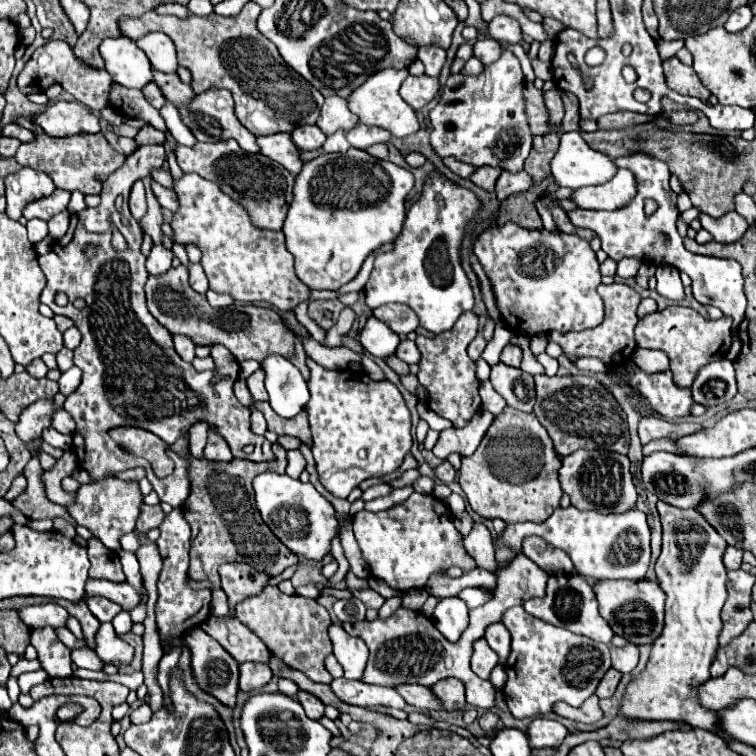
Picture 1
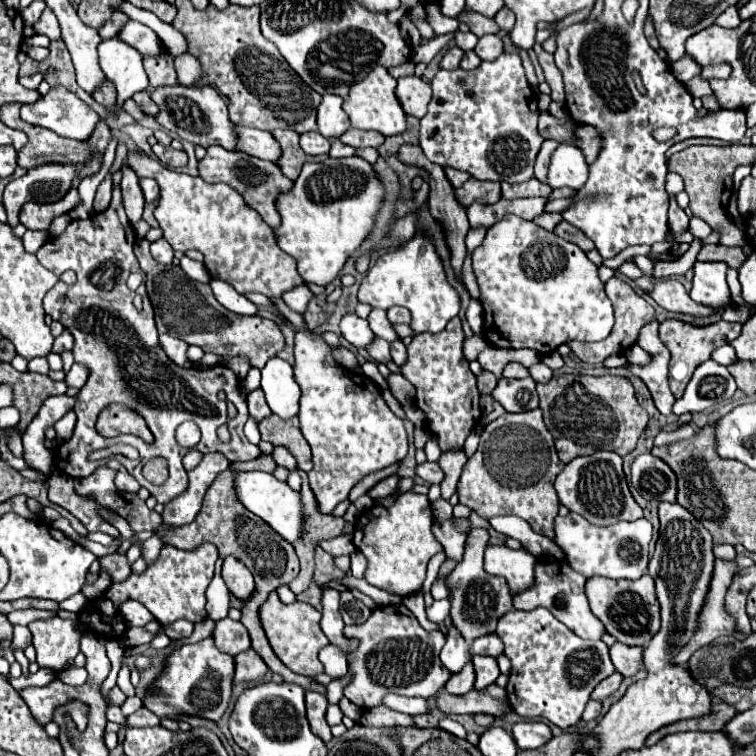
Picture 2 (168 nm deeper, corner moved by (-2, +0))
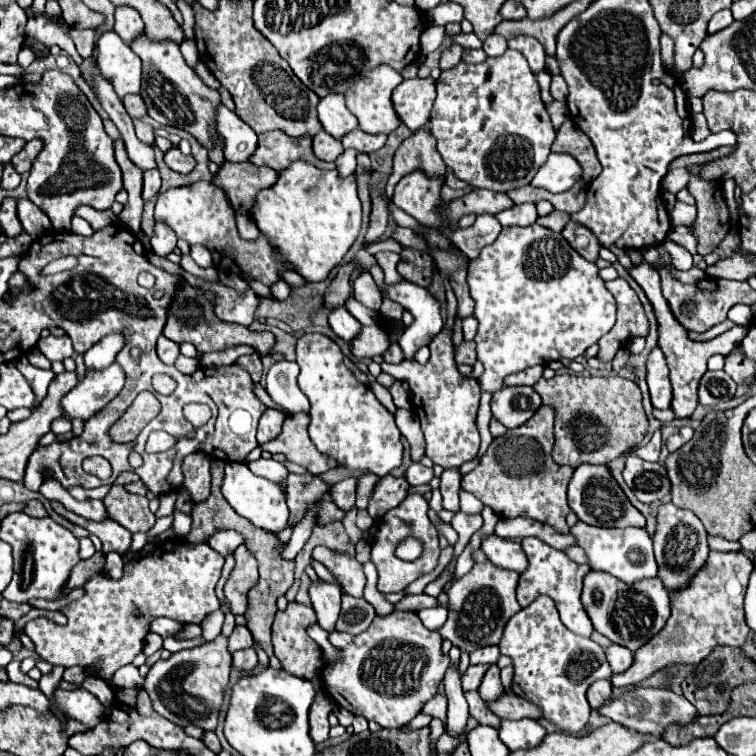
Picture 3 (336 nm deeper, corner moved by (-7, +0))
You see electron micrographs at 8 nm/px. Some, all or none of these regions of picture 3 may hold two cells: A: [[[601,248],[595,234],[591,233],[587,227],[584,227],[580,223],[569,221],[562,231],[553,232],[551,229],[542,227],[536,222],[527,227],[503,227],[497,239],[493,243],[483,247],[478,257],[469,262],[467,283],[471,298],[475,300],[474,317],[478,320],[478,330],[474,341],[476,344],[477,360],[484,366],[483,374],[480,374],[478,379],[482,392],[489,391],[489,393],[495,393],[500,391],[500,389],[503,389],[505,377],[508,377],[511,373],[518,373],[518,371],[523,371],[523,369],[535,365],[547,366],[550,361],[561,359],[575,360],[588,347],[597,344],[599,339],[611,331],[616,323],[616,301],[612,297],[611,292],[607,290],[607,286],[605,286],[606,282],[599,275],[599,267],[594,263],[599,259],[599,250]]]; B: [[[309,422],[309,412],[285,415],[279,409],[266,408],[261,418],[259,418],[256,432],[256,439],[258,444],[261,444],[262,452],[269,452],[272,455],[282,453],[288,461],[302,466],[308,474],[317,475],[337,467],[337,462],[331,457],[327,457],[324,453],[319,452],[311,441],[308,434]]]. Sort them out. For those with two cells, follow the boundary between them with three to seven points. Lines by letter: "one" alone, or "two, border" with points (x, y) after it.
A: two, border (560, 231), (560, 234), (576, 252), (593, 262)
B: two, border (286, 415), (278, 434), (261, 444)

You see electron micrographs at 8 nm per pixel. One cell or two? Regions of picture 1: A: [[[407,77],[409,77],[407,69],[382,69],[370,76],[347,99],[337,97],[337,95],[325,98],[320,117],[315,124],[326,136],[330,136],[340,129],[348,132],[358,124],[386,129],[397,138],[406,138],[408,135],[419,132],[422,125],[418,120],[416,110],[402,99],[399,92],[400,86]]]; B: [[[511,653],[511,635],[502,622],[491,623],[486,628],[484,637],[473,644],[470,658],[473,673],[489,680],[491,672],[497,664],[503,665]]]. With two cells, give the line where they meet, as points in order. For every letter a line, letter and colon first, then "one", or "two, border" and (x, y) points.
A: two, border (347, 99), (347, 106), (359, 118), (360, 123)
B: two, border (482, 638), (496, 654), (499, 663)

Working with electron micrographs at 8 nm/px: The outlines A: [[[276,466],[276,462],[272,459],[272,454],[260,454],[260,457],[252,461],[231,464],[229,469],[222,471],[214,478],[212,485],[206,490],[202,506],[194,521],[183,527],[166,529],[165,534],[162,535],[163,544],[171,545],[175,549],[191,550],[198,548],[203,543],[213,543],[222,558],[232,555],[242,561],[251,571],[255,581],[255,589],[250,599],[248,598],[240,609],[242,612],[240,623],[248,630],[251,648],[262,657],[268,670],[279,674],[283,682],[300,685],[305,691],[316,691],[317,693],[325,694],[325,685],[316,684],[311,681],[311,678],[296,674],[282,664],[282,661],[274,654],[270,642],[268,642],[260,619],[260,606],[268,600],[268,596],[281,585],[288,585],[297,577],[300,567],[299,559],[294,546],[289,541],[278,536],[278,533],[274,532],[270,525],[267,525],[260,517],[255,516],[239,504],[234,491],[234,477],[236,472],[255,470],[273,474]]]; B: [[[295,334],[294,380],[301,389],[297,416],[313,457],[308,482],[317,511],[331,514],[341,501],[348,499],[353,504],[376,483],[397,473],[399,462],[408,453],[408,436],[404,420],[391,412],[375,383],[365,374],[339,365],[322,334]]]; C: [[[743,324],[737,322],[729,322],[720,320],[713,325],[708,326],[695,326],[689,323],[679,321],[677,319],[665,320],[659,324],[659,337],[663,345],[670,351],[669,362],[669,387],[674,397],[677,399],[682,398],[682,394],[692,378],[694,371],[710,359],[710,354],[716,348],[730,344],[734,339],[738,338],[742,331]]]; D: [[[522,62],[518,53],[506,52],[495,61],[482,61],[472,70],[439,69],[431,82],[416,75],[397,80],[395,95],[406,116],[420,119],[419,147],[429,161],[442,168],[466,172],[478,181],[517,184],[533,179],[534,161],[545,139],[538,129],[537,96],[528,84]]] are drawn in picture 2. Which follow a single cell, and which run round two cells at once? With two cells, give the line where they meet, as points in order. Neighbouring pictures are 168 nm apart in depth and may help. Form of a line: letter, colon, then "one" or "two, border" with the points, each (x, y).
A: one
B: two, border (398, 464), (389, 464), (381, 469), (367, 472), (351, 488), (347, 494), (348, 498)
C: one
D: two, border (430, 82), (431, 98), (421, 119)

